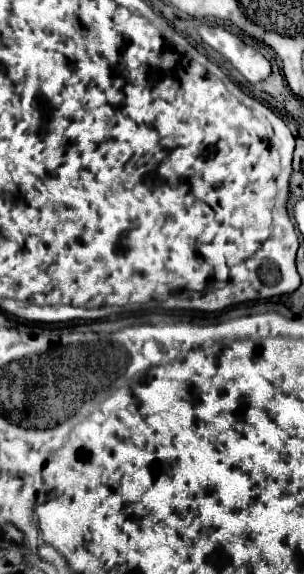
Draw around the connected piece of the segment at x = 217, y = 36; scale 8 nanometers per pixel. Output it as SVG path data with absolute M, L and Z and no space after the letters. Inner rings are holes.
M202 25L198 33L212 49L224 55L248 79L248 83L252 85L260 83L270 75L270 61L262 53L258 53L254 47L246 45L242 39L232 35L230 31L222 27Z

